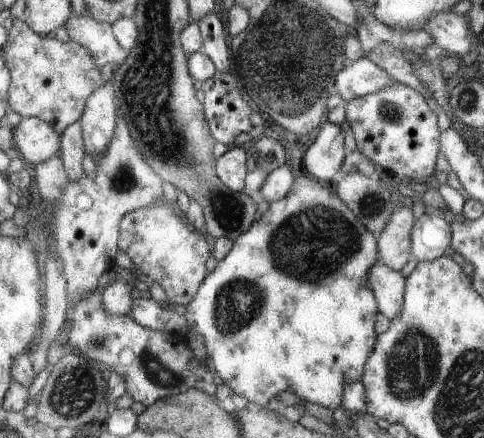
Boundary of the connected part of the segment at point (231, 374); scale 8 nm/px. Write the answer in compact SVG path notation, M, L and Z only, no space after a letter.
M308 176L296 178L290 188L290 193L281 200L272 202L262 218L253 223L247 232L244 232L239 239L233 242L228 255L218 261L216 268L203 281L203 285L199 292L196 292L192 303L185 305L186 314L184 314L184 318L186 318L186 324L190 330L200 334L198 336L202 338L206 346L209 367L218 373L224 384L232 389L233 393L247 398L249 402L254 402L264 409L287 417L292 422L299 422L300 418L307 414L305 406L302 404L284 406L278 400L278 393L291 390L306 403L318 404L335 411L343 403L343 391L348 382L354 382L363 376L364 366L367 364L368 356L371 356L378 335L375 329L376 316L380 314L378 301L367 279L368 270L378 260L379 248L376 248L376 236L336 194L334 190L328 192L320 182L316 182Z

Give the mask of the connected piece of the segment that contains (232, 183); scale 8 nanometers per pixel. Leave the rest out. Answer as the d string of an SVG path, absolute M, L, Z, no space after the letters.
M230 147L220 156L218 163L219 177L223 184L232 191L241 192L245 188L247 176L246 152L242 148Z

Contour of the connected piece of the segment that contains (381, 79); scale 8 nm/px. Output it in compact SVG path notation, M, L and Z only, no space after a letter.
M368 58L347 61L344 68L336 74L336 94L346 102L354 101L359 97L378 92L386 88L390 82L389 72L378 68Z

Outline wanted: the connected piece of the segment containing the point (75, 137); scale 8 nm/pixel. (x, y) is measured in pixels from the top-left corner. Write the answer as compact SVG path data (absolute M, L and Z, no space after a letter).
M77 121L70 124L60 138L59 156L62 158L69 180L78 180L86 171L83 167L84 142L81 132L81 124Z

